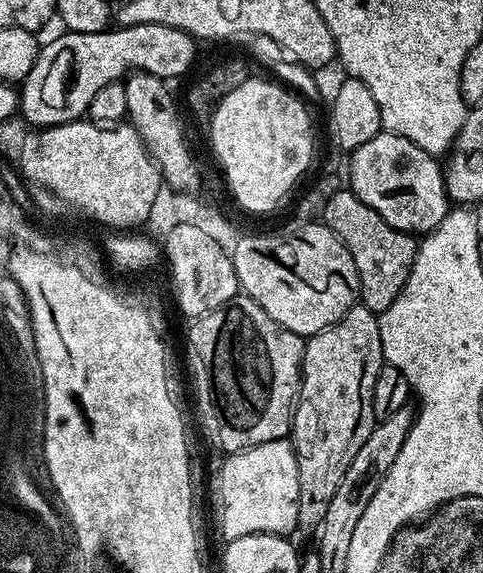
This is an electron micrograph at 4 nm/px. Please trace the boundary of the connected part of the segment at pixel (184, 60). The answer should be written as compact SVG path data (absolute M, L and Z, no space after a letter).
M139 24L138 26L126 26L125 28L119 26L109 27L107 32L95 32L94 34L78 34L77 32L65 31L64 36L56 36L49 44L45 43L41 47L38 58L34 62L34 66L30 70L30 74L26 74L26 78L19 85L18 88L18 112L24 120L33 129L39 130L41 128L53 128L59 124L69 124L72 120L79 120L87 113L90 102L94 102L94 94L98 94L98 90L102 90L102 86L110 86L110 82L121 82L131 72L145 72L146 74L154 74L158 78L167 80L169 82L175 81L175 76L180 76L192 63L196 60L197 41L189 34L178 30L174 26L158 26L157 24Z

